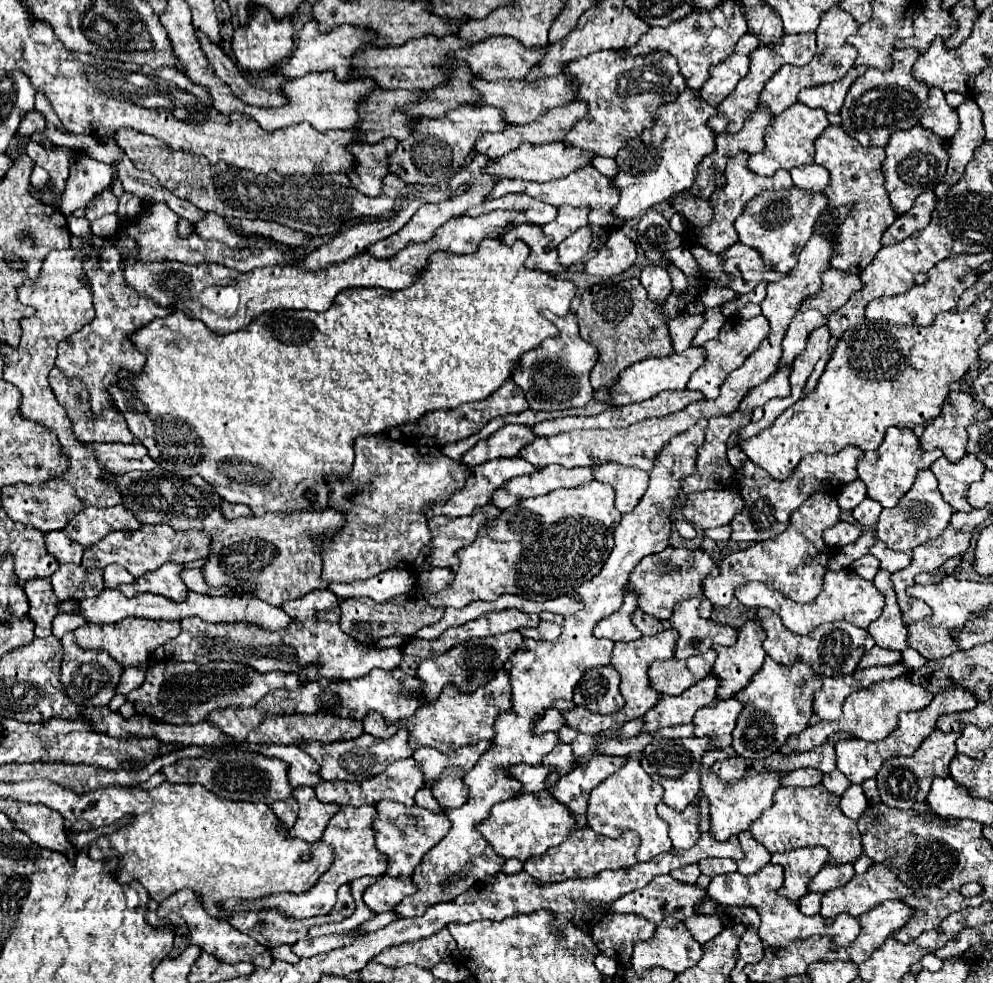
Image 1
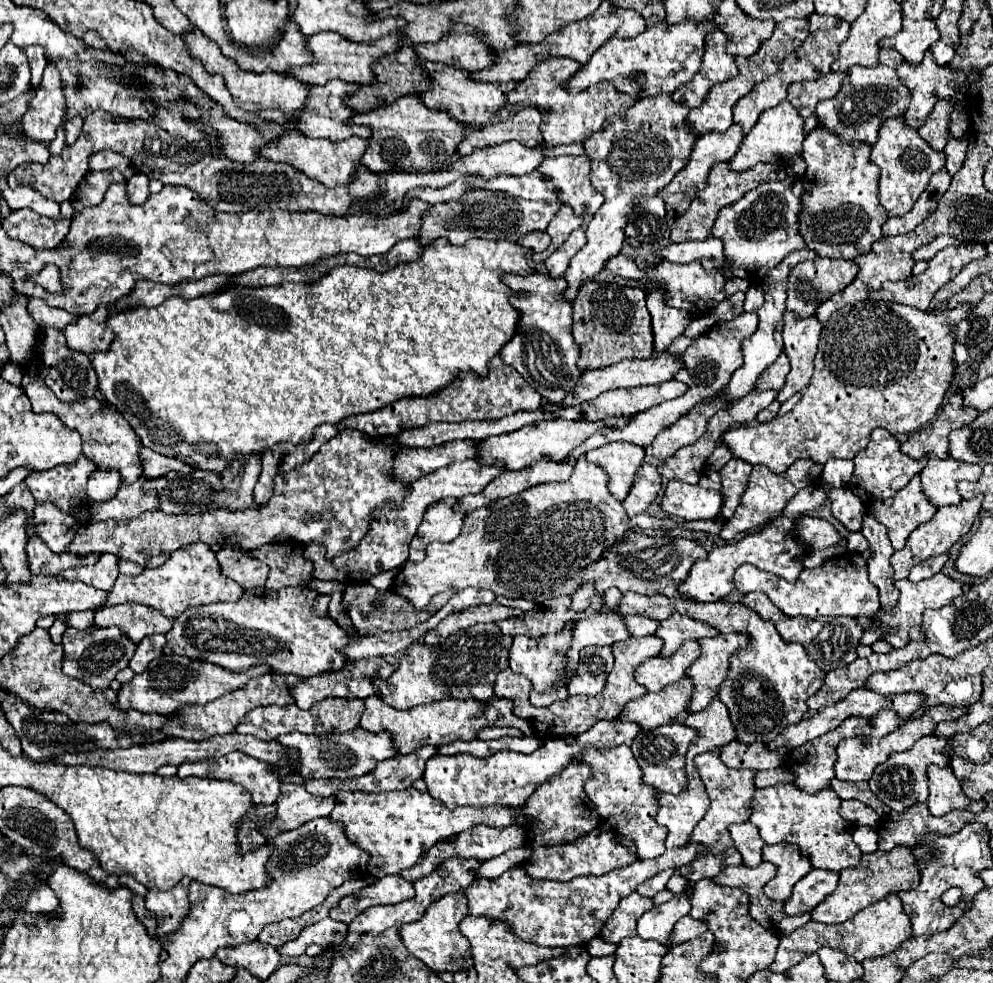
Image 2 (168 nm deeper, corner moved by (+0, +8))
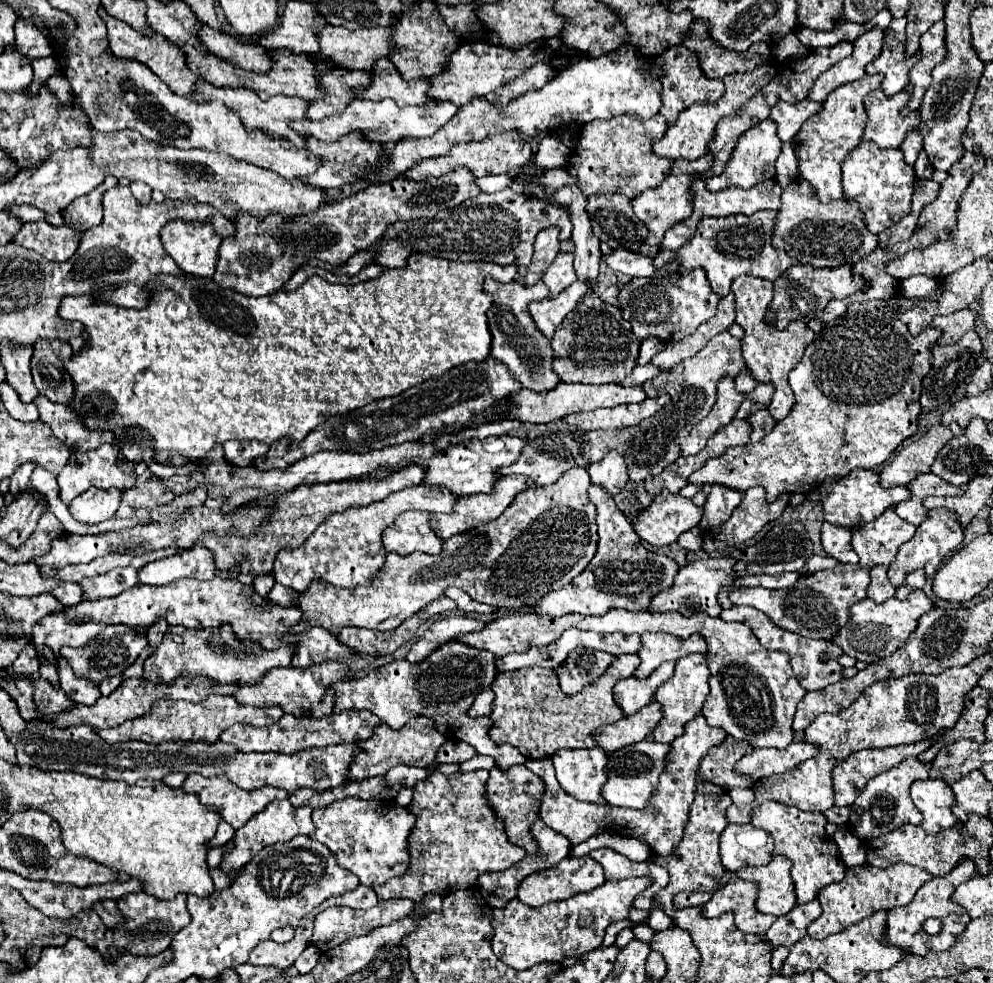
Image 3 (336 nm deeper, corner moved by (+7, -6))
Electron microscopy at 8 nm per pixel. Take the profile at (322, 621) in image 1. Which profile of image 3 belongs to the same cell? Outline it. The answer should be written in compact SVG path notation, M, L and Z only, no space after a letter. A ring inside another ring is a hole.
M168 626L162 644L156 648L156 652L144 660L144 678L150 682L174 682L180 674L198 674L208 676L214 682L222 684L236 684L246 682L254 684L262 674L266 674L270 668L276 666L290 666L294 656L294 646L280 646L274 652L262 650L258 644L252 642L240 642L234 638L230 626L214 628L184 628L184 626Z

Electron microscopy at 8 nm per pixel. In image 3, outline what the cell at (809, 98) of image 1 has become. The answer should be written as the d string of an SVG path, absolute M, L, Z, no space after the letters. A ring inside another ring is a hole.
M802 100L796 104L778 102L774 106L774 110L770 112L770 120L776 122L776 126L778 126L778 138L782 142L790 142L794 138L794 134L800 130L802 122L806 122L806 118L816 114L820 108L822 108L822 104L812 102L812 100Z

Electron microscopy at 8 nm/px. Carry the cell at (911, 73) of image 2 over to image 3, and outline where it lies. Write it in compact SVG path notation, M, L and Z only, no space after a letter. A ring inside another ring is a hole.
M874 90L864 98L868 122L864 128L864 140L876 142L884 148L898 148L908 130L918 130L918 112L910 118L902 118L898 110L906 106L906 90L894 98L886 98L882 90Z

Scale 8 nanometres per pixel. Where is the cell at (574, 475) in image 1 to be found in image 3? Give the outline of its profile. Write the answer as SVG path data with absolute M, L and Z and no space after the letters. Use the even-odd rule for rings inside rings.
M506 476L506 478L498 478L492 492L490 494L472 494L470 498L458 498L456 504L454 504L454 512L450 514L430 514L430 526L432 530L436 532L438 538L446 540L450 536L456 536L456 534L462 534L466 530L472 530L476 528L478 524L486 524L494 518L498 518L508 506L510 502L514 500L514 496L518 494L518 490L526 488L526 486L532 486L534 482L530 482L530 478L522 478L522 476Z

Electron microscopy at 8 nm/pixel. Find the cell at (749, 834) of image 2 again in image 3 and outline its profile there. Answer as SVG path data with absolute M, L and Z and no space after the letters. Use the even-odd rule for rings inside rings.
M728 824L720 834L720 856L726 870L764 866L772 860L772 837L752 824Z

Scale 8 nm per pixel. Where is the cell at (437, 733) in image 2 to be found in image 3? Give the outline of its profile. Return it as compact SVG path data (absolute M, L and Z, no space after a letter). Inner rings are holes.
M412 718L402 730L390 730L390 726L382 726L382 730L378 730L378 734L374 734L374 738L368 738L366 742L358 742L360 752L352 760L346 780L362 782L372 776L382 778L382 776L386 776L386 772L390 768L394 768L398 764L426 768L428 764L434 762L436 752L444 742L446 742L446 736L440 734L438 730L434 730L434 722L430 722L426 718Z

